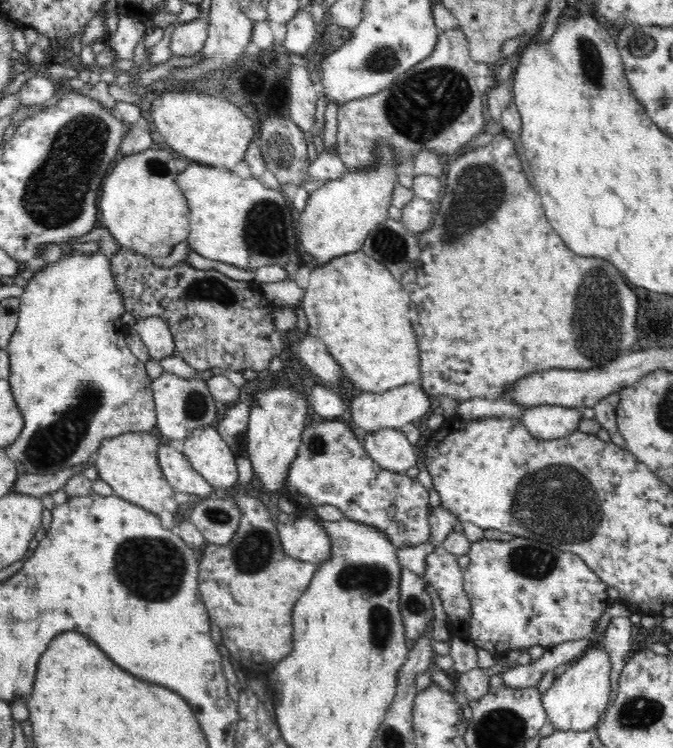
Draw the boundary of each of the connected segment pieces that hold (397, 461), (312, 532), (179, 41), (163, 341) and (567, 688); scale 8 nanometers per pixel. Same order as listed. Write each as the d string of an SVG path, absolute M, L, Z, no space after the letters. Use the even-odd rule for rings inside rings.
M382 428L378 432L366 432L366 436L362 445L369 456L376 461L382 468L390 472L404 472L410 470L412 466L416 465L416 452L414 452L414 445L410 443L408 437L403 432L391 430L391 428Z
M282 512L276 518L275 524L284 552L288 556L318 566L326 562L332 554L328 533L307 516Z
M193 19L176 24L171 34L170 51L174 56L193 56L200 53L209 38L208 20Z
M149 317L137 321L134 327L144 341L151 358L160 361L166 356L174 355L174 339L166 321Z
M601 643L591 644L575 663L557 676L551 687L541 694L547 718L556 731L590 731L603 720L610 704L611 658Z

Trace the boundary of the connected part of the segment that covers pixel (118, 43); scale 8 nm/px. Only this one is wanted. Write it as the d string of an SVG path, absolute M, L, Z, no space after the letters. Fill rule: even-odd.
M122 16L118 21L117 30L111 35L106 35L105 43L114 50L115 61L134 60L134 48L146 35L146 27L136 16Z

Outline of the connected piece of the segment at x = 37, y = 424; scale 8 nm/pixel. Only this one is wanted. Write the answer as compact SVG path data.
M72 252L70 256L63 256L60 261L48 264L42 272L35 274L28 281L28 285L24 288L20 296L19 320L16 322L16 330L10 336L10 344L6 348L8 359L10 359L9 384L14 395L14 401L18 405L18 411L22 411L24 415L24 428L20 432L20 436L16 438L14 444L10 444L6 448L7 455L19 464L22 471L30 474L54 474L58 470L70 468L76 465L82 465L92 461L95 453L102 440L112 438L112 436L120 436L128 432L146 432L151 431L156 426L156 409L152 392L153 382L148 376L146 365L133 355L125 342L124 330L122 330L122 316L126 313L125 301L122 293L116 287L115 276L112 273L111 258L107 258L101 252L96 254L80 254L80 252Z

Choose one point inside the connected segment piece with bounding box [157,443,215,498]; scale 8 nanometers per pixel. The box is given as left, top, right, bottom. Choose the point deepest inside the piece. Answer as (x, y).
(179, 472)

